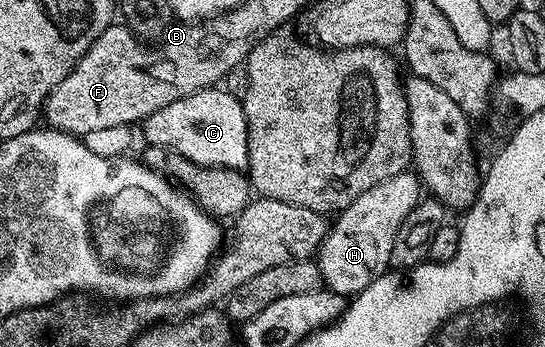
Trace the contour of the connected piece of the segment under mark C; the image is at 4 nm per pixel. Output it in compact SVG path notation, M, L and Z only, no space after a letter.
M201 88L155 110L144 118L143 126L147 143L177 152L192 163L210 168L249 167L249 141L240 108L229 97L218 95L216 89Z

